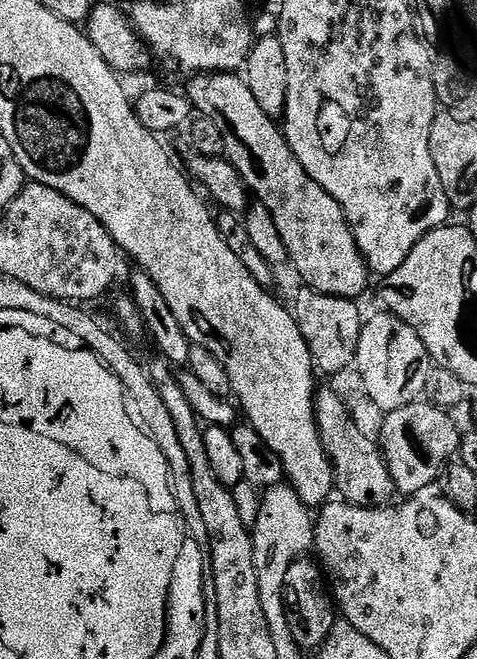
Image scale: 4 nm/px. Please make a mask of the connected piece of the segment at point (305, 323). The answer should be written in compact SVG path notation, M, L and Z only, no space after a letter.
M308 286L301 287L300 297L296 300L294 307L296 324L308 344L315 367L321 372L340 372L343 368L351 369L356 363L356 351L360 341L360 330L362 327L362 315L355 299L347 296L327 296L324 292L318 292Z

